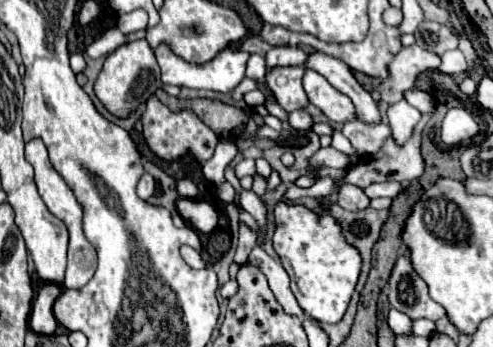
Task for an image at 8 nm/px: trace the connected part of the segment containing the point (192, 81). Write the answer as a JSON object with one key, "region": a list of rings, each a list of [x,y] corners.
{"region":[[[165,42],[155,50],[155,56],[161,66],[161,82],[163,84],[205,88],[205,90],[215,90],[215,92],[231,92],[243,80],[245,64],[249,60],[249,52],[245,52],[241,48],[225,46],[225,50],[221,50],[217,54],[217,58],[213,58],[205,64],[193,64],[193,62],[185,62],[183,58],[177,58],[177,54],[173,54],[173,50],[169,50],[169,46],[165,46]]]}

